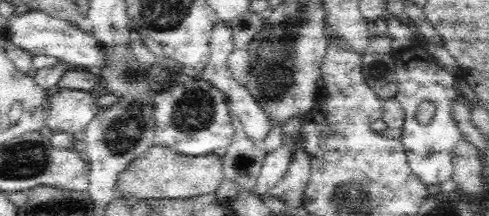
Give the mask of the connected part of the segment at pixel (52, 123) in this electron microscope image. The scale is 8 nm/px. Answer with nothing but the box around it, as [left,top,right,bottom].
[45,88,100,134]

